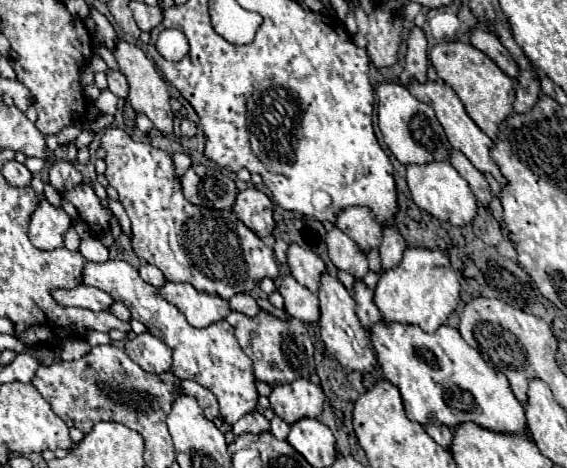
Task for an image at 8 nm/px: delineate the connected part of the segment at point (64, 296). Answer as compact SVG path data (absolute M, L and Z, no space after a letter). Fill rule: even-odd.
M79 284L75 288L55 288L51 290L51 296L55 298L55 302L59 306L79 306L79 308L89 308L89 310L107 310L109 304L113 304L115 300L107 294L101 292L99 288L93 286L85 286Z

